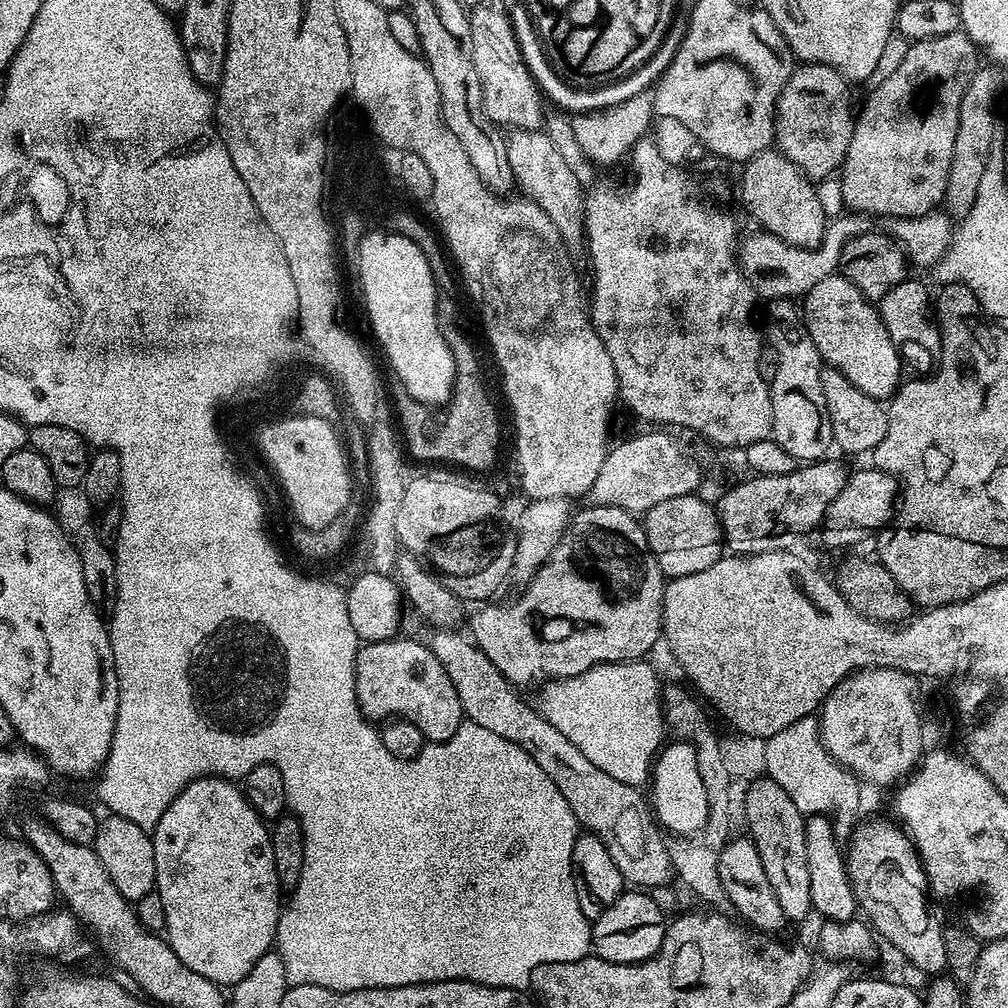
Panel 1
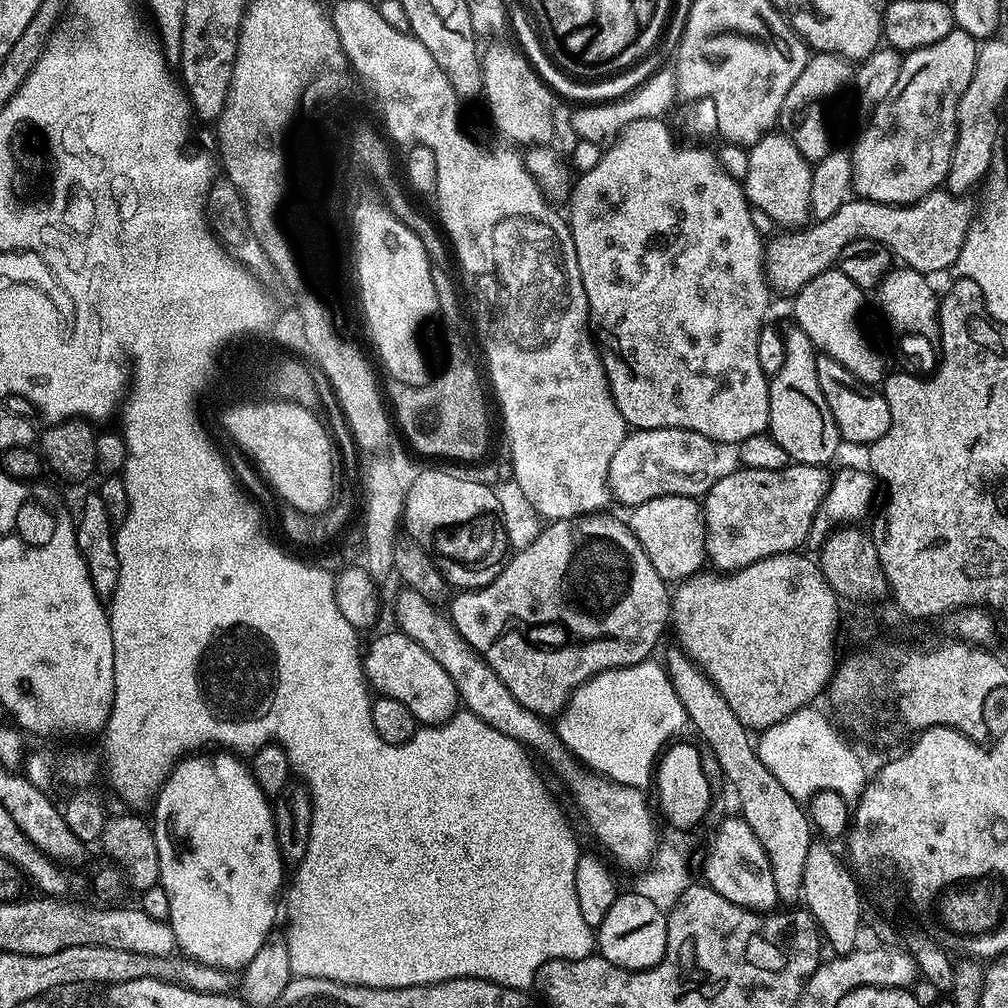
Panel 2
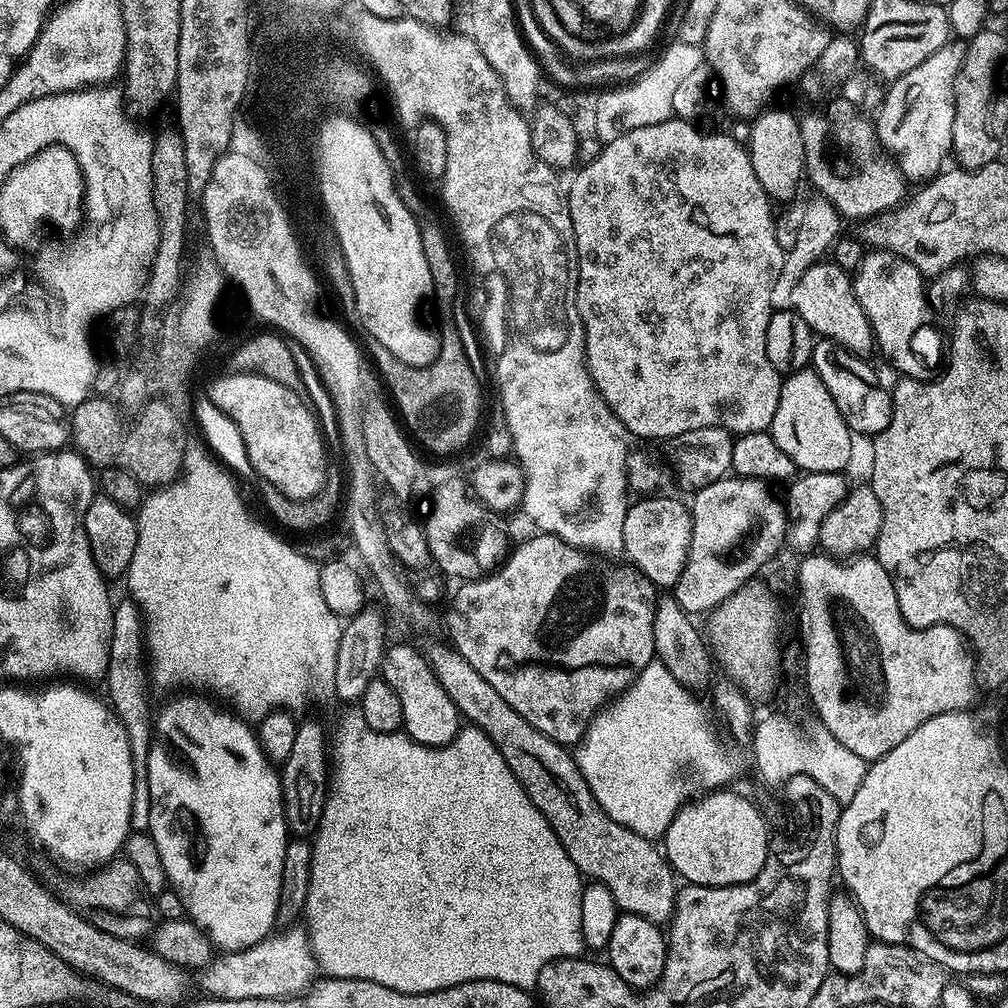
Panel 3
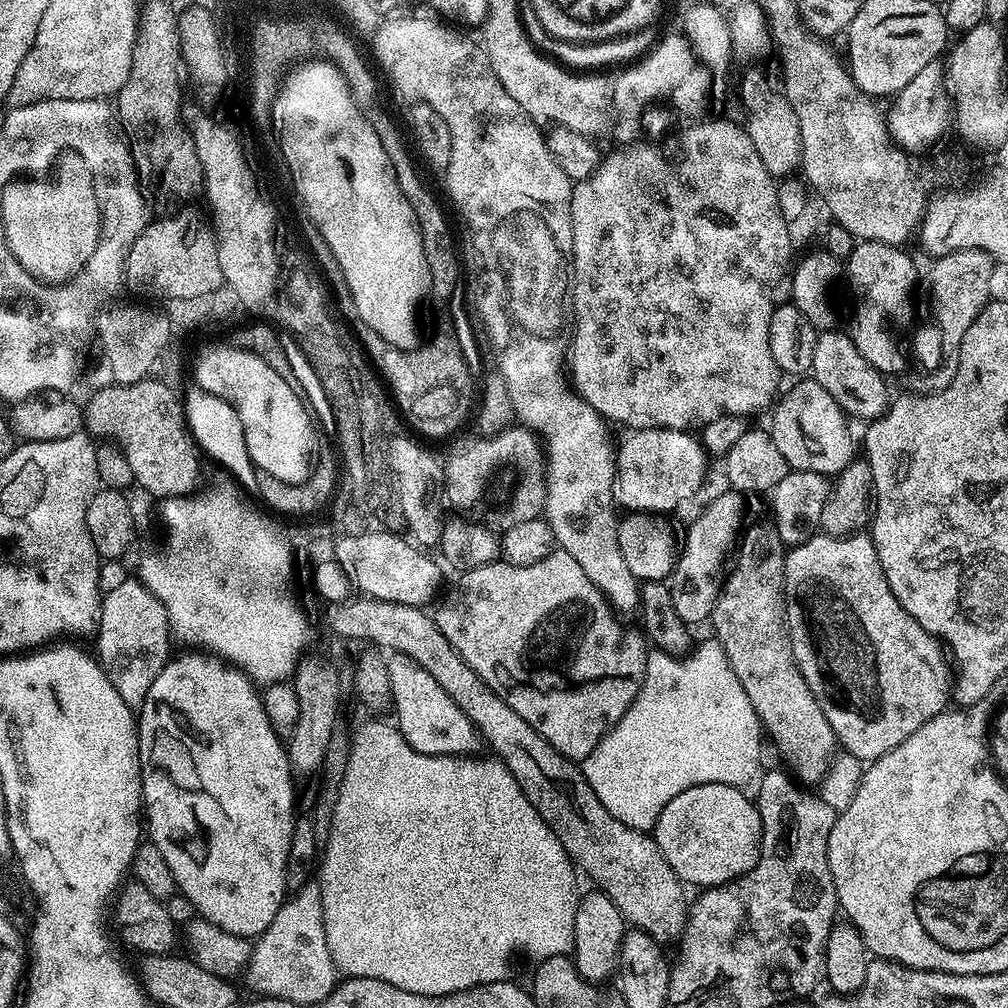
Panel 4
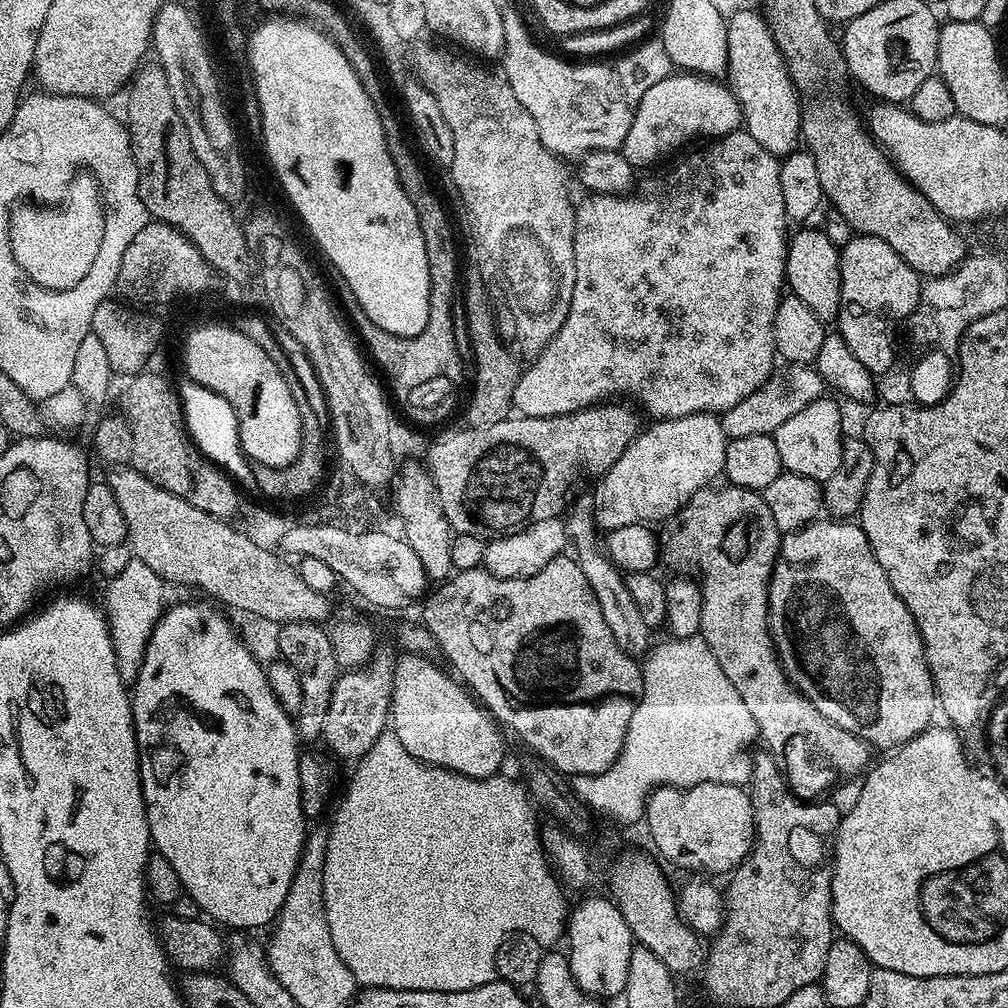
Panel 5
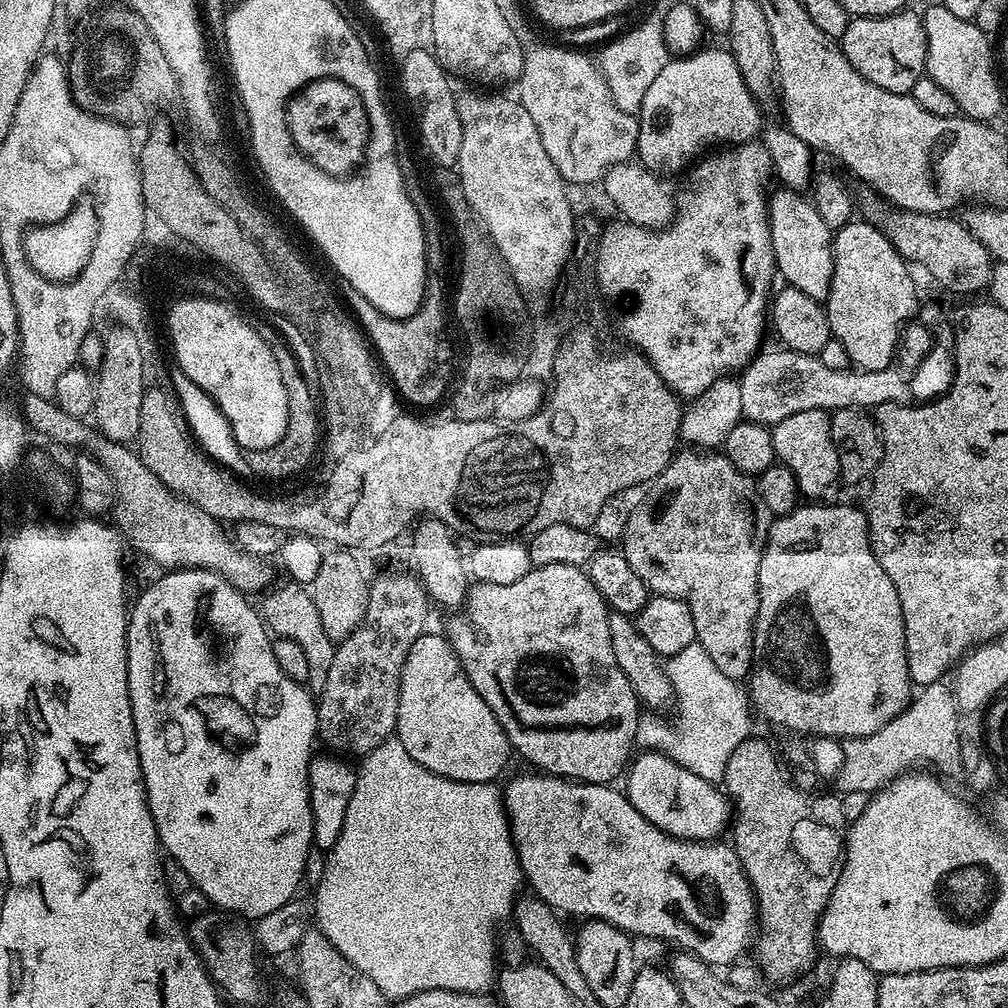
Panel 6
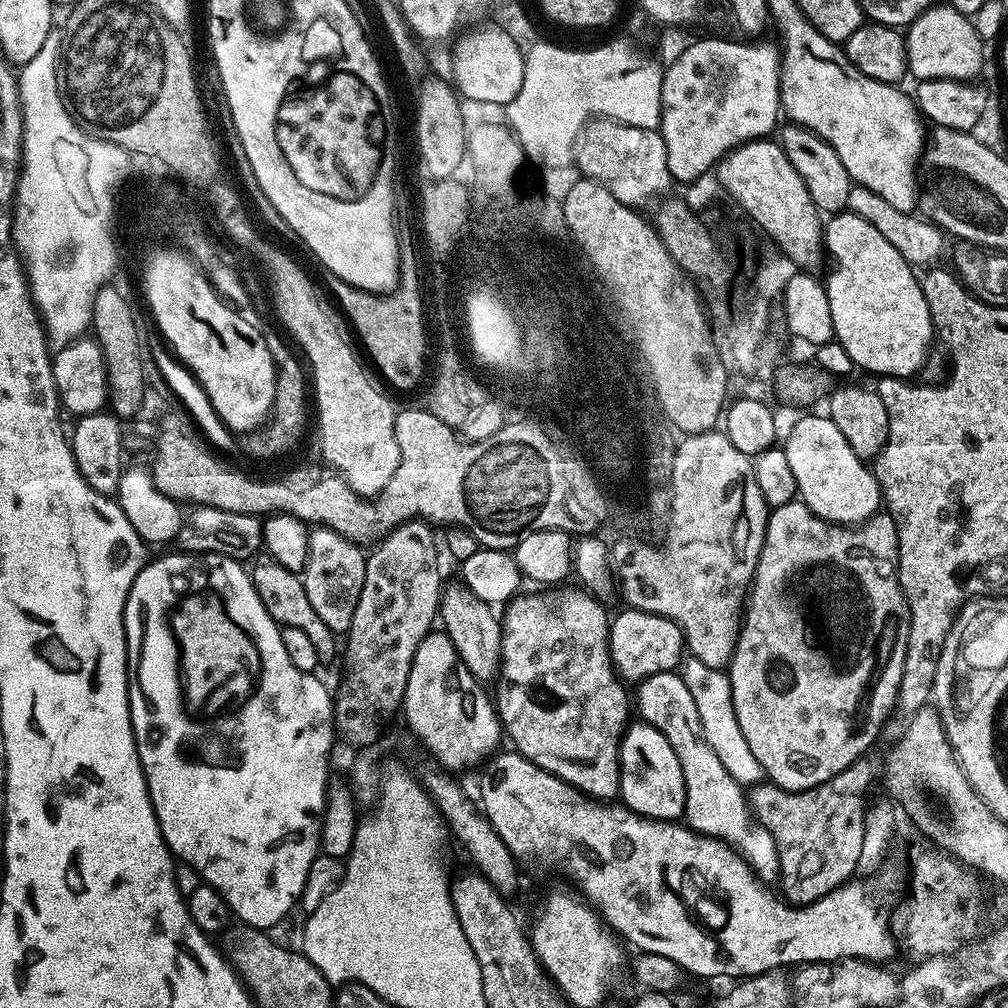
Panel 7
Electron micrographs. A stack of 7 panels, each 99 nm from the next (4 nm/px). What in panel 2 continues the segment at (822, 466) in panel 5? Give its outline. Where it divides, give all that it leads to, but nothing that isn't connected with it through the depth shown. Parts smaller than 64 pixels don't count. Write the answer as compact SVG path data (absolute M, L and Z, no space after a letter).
M794 326L790 330L786 338L786 362L782 362L782 370L778 370L778 374L768 382L768 432L776 439L778 446L786 450L789 461L828 466L836 451L842 448L842 441L834 414L830 414L830 406L826 406L826 398L822 395L822 386L818 386L818 350L802 329Z

